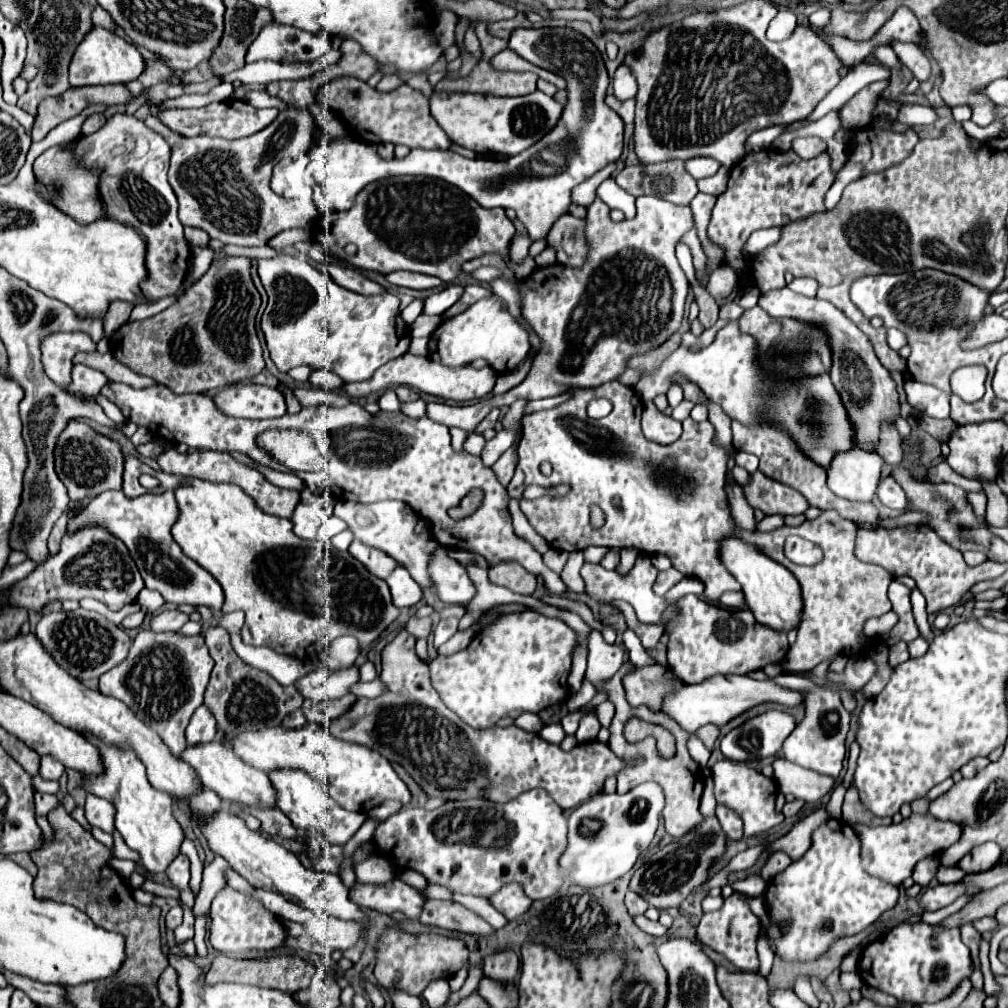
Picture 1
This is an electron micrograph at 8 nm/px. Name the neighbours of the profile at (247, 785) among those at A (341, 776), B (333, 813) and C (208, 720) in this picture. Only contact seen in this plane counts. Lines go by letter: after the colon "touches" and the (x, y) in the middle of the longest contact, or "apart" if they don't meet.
A: touches (244, 761)
B: touches (272, 788)
C: touches (202, 743)

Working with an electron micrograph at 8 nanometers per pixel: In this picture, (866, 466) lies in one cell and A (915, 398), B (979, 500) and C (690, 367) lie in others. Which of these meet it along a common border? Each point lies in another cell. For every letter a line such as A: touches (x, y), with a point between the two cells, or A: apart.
A: apart
B: apart
C: touches (836, 451)

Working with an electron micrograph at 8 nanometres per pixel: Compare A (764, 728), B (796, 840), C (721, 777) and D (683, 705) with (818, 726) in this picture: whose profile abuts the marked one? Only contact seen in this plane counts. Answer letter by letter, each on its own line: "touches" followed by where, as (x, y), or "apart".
A: touches (788, 736)
B: apart
C: apart
D: touches (792, 688)

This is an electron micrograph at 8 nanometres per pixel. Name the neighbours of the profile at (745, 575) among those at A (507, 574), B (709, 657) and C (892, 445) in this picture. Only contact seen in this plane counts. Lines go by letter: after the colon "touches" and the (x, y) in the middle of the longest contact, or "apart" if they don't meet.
A: apart
B: touches (761, 622)
C: apart

